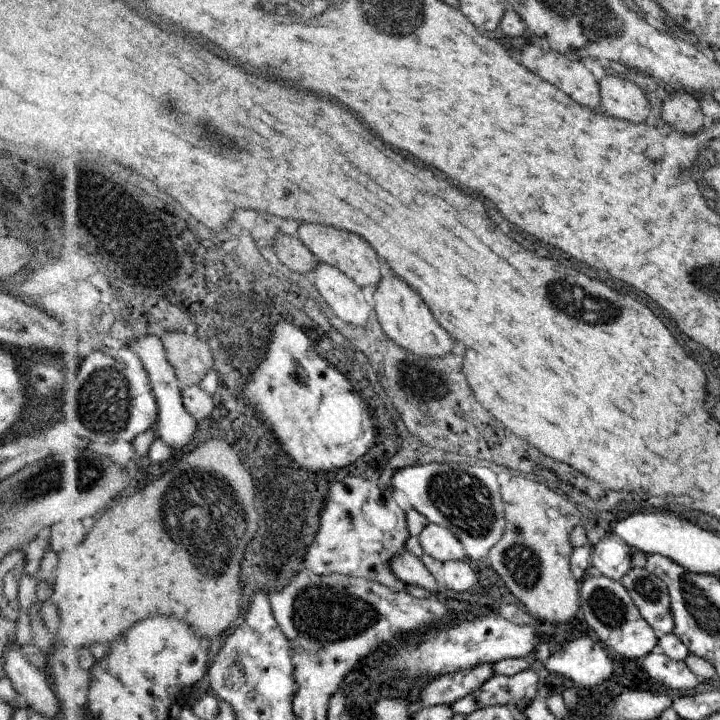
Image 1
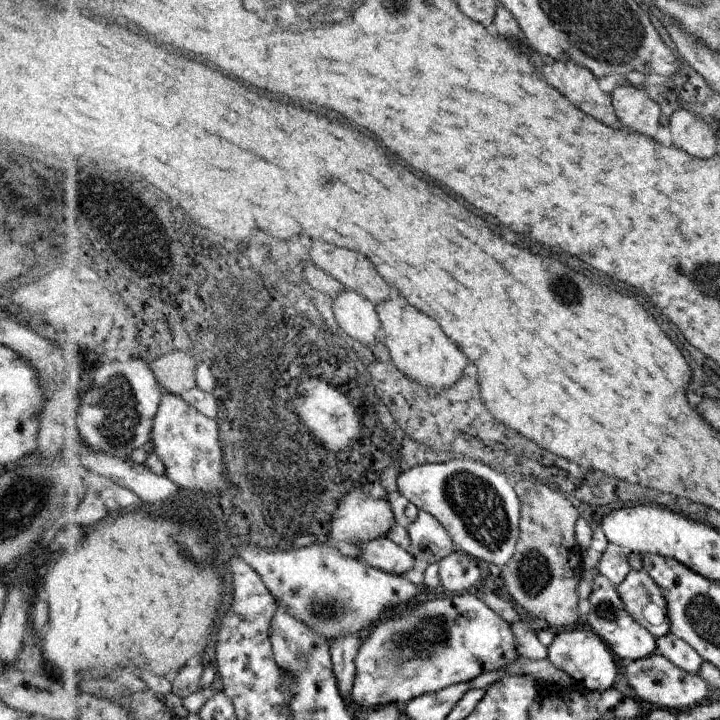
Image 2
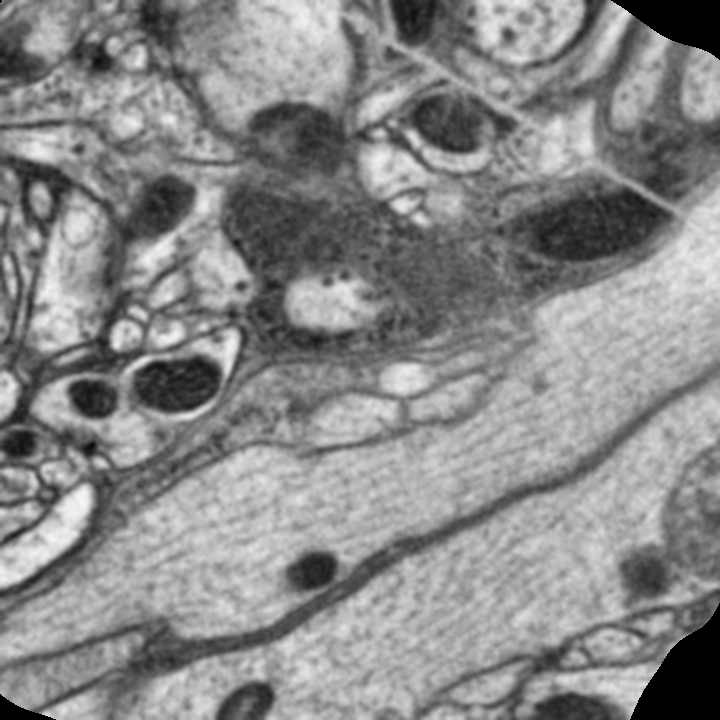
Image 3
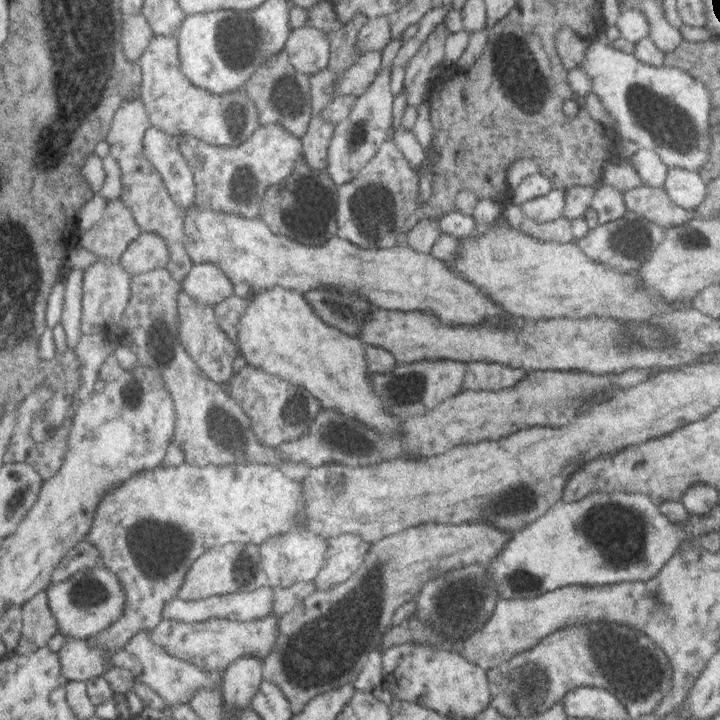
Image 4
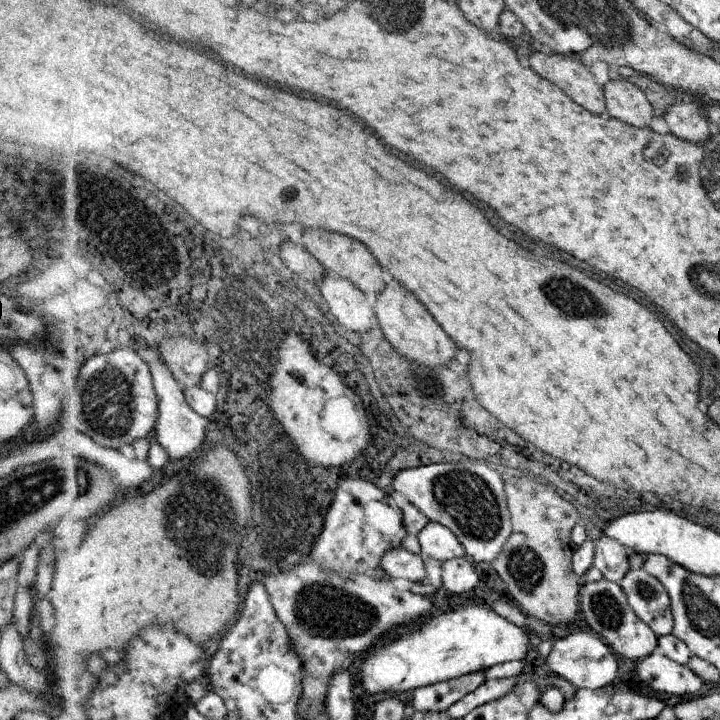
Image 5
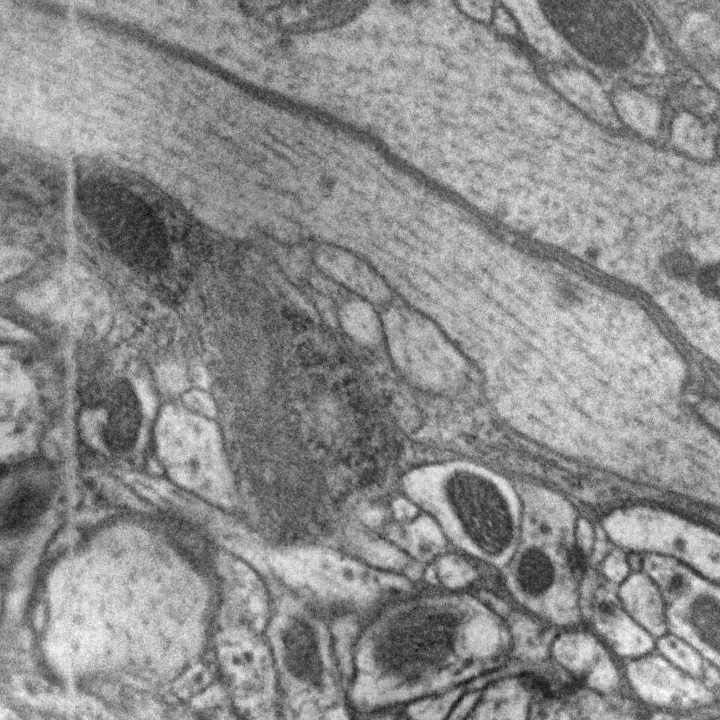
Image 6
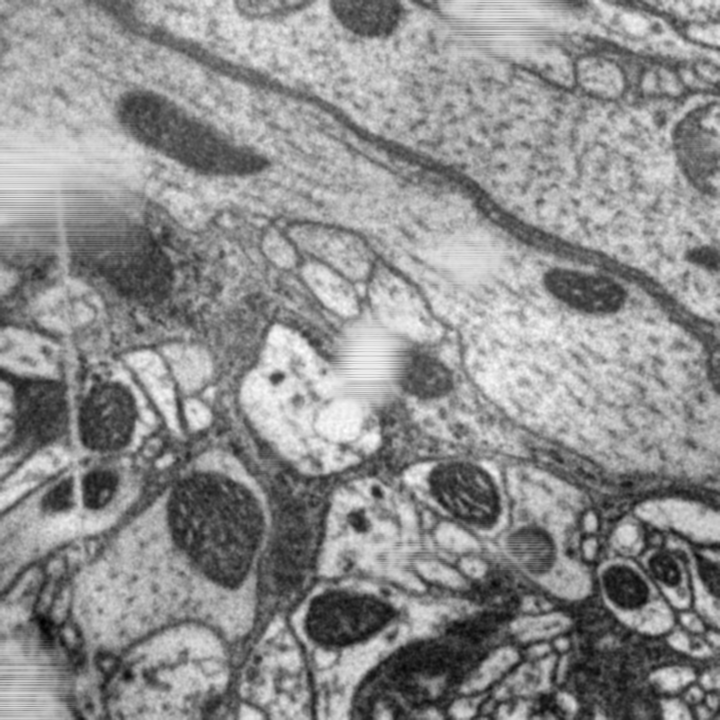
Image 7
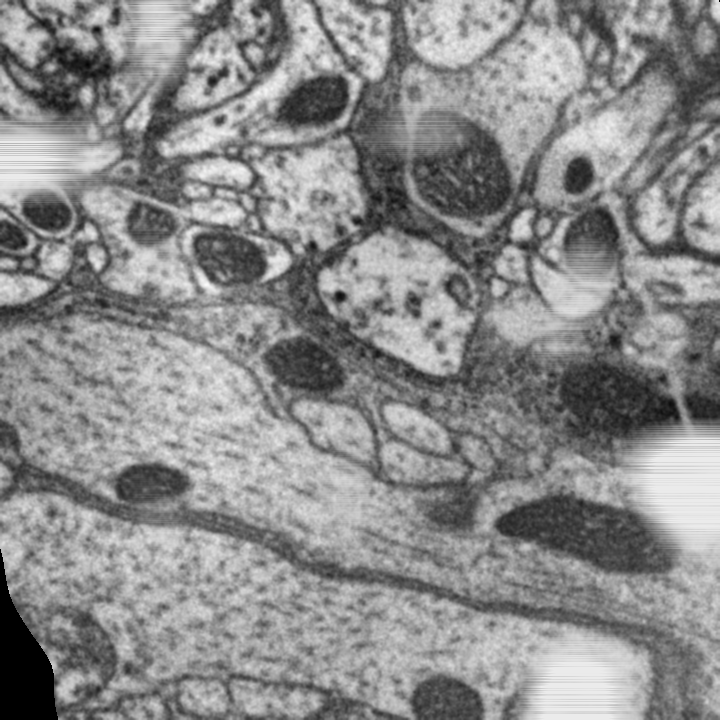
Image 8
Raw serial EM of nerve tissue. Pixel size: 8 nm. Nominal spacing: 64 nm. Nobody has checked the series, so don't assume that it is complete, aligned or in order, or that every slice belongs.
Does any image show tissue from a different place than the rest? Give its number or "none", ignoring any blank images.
4

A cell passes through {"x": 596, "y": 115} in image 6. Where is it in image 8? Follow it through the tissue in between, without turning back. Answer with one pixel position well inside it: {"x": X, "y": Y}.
{"x": 250, "y": 698}

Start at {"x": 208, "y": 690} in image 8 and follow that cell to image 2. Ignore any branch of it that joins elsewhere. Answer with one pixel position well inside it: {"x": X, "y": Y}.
{"x": 635, "y": 109}

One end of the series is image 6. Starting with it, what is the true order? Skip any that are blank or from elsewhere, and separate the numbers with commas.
6, 2, 3, 5, 1, 7, 8

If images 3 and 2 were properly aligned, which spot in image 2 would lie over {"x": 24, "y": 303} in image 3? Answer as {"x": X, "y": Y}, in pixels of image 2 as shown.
{"x": 482, "y": 678}

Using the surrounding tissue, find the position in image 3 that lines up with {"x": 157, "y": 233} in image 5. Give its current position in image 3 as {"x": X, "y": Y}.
{"x": 573, "y": 250}

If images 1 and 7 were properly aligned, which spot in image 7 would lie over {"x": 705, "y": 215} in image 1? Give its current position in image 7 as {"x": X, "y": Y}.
{"x": 694, "y": 191}

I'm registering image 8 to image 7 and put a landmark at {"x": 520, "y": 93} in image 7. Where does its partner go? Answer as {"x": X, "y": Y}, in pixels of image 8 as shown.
{"x": 273, "y": 659}

